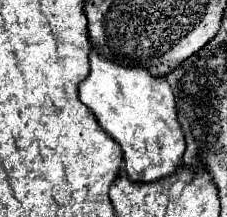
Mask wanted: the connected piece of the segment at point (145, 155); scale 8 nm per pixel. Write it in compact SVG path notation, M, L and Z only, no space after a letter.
M94 49L90 51L90 75L80 83L80 101L86 103L86 107L92 109L92 113L98 119L98 125L114 137L122 151L124 151L124 171L134 183L154 183L164 177L170 177L176 173L182 165L182 155L186 149L184 131L176 117L176 103L170 85L164 77L152 77L142 67L122 67L112 61L106 61L102 55L98 55Z

